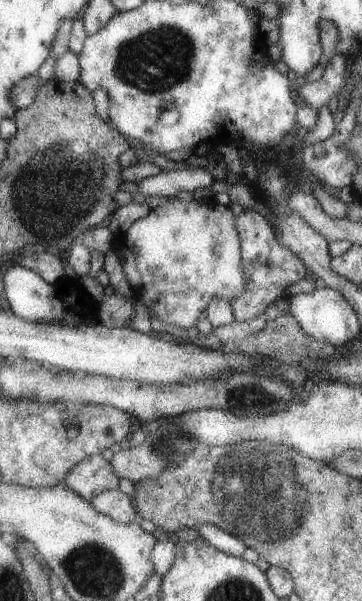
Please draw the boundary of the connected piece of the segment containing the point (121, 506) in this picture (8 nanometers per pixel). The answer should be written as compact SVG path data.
M120 489L100 491L90 499L91 505L116 523L132 523L139 519L132 497Z

